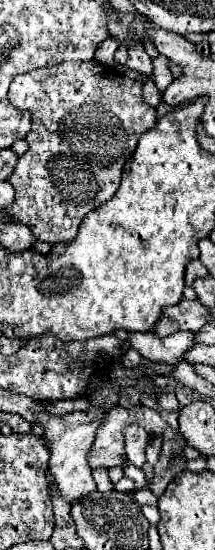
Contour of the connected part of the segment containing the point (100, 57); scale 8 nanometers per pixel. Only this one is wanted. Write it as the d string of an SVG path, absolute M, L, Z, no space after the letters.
M108 38L108 40L104 40L100 46L98 46L98 50L96 50L96 60L100 62L100 64L114 64L114 52L116 52L116 48L118 48L118 42L114 42L112 38Z

